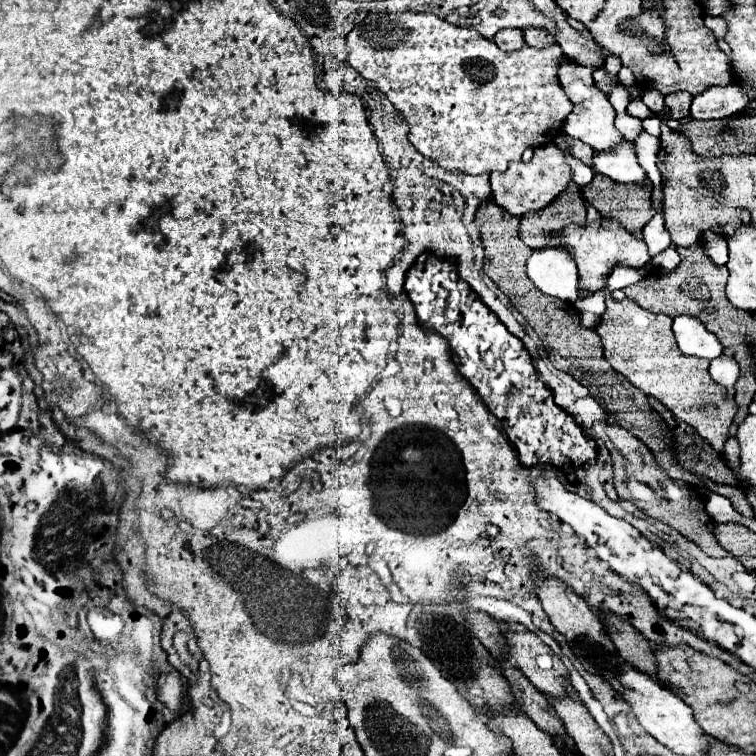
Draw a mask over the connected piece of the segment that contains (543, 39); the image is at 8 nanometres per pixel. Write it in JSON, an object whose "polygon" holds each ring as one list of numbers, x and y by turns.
{"polygon":[[525,29,525,43,531,45,531,47,545,47,545,45,551,45,551,35,543,29]]}

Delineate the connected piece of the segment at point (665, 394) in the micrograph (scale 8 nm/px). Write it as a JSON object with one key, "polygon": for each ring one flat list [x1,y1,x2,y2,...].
{"polygon":[[607,295,605,303,607,309,601,315,601,323,595,331,601,337,609,365,625,375,645,395,659,399,669,411,673,411,675,417,689,423,713,445,717,453,721,453,725,441,729,439,729,427,737,413,737,405,727,389,711,379,709,361,683,355,677,349,671,331,671,317,645,311,631,299,615,301,611,295]]}

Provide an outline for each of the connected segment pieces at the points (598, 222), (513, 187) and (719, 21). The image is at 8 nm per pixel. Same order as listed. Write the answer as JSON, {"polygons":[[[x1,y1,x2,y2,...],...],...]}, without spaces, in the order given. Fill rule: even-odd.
{"polygons":[[[599,217,593,223,587,225,571,225,565,231,551,235,551,241,559,241,561,247,573,257,577,269,579,269,579,287,585,291,599,291,605,285,605,279,611,275,611,271,617,265,625,267,645,267,651,257,647,253,647,245,643,239,635,237,631,231,627,231,623,225,609,217]],[[547,143,541,147,535,147,531,161,519,161,511,163,505,173,491,173,491,193,493,201,503,207,511,215,523,215,529,211,539,211,547,207,567,185,573,181,571,167,565,163,563,151,555,143]],[[707,17,705,25,715,33,717,39,725,39,725,35,727,35,727,23,725,23,723,17]]]}

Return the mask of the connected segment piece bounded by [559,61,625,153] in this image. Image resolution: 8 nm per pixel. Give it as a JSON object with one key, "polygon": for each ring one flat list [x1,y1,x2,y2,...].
{"polygon":[[565,61,561,65,561,75,559,75,561,87,567,93,567,97,573,103,573,111,567,115,565,123,563,123,563,131,579,141,583,141,585,145,589,145,595,153,605,153,615,149,617,145,621,145,625,141,625,137,615,129,613,121,615,121,615,109,611,107,609,99,595,87,593,77,591,77,591,69,575,65,571,61]]}

